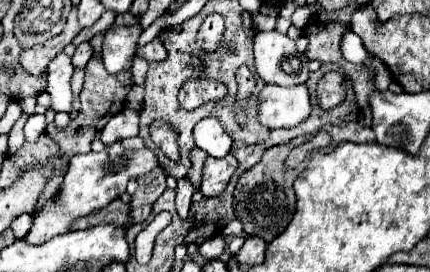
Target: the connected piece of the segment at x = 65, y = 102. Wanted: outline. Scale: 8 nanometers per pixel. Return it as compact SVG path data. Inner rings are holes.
M59 52L47 68L47 92L51 94L51 108L55 112L71 112L73 64L65 52Z

